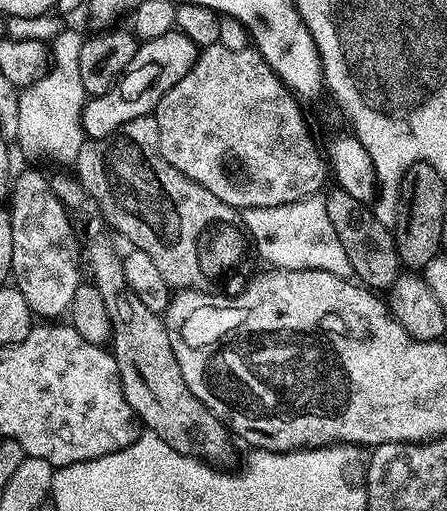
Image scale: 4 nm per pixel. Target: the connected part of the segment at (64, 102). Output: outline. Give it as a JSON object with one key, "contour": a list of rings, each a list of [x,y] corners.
{"contour":[[[64,29],[52,40],[52,65],[44,78],[40,78],[30,88],[21,89],[16,145],[30,160],[73,165],[80,154],[80,146],[88,138],[82,129],[82,111],[88,99],[84,82],[80,82],[83,39],[83,33],[78,33],[76,29]]]}

